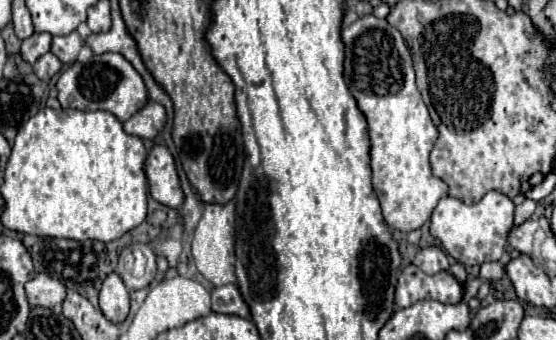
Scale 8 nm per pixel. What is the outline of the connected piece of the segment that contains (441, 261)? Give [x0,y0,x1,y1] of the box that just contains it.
[414,247,450,275]

